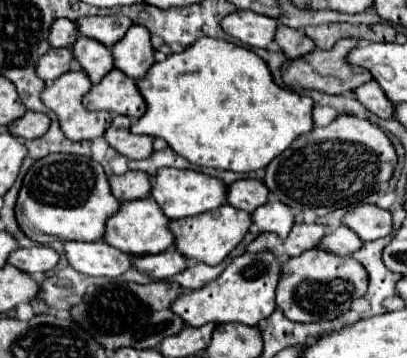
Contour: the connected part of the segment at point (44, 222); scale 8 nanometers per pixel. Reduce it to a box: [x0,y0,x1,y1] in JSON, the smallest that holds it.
[16,153,120,245]

